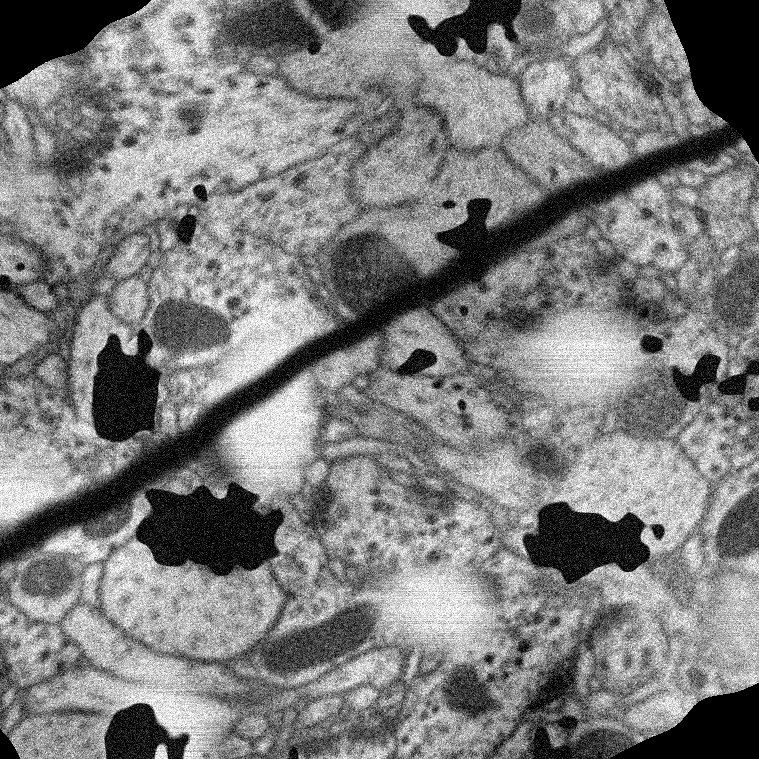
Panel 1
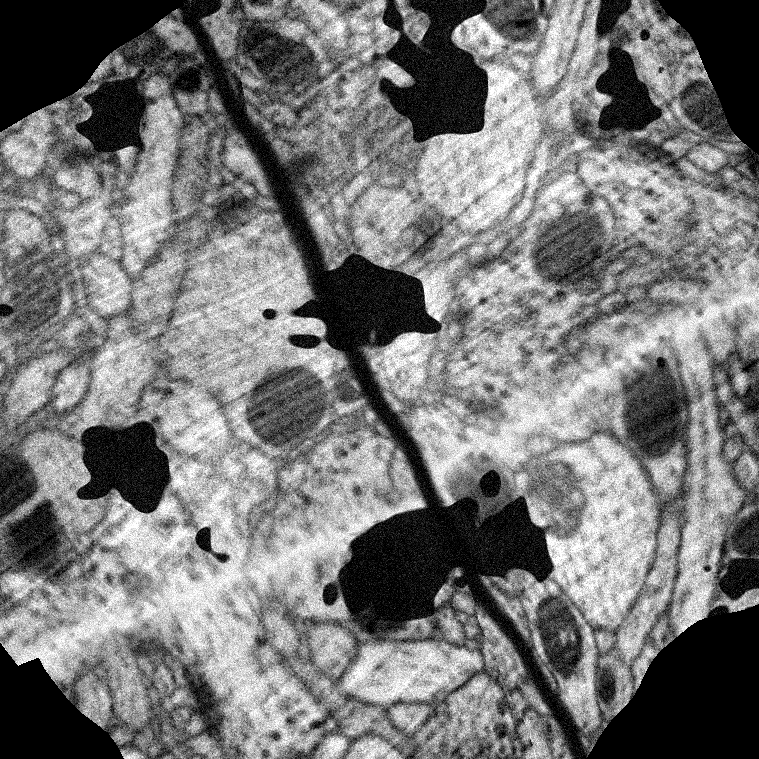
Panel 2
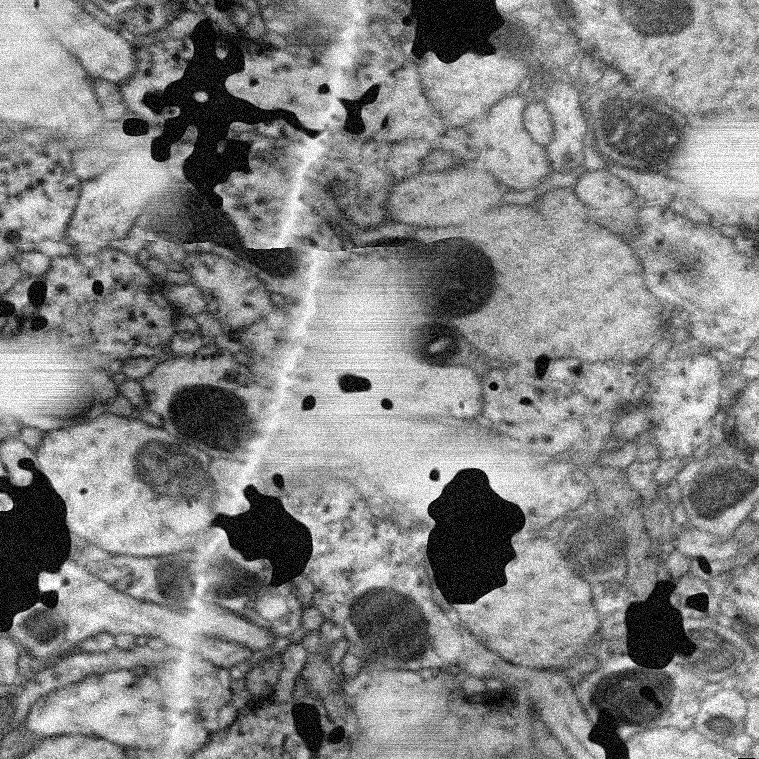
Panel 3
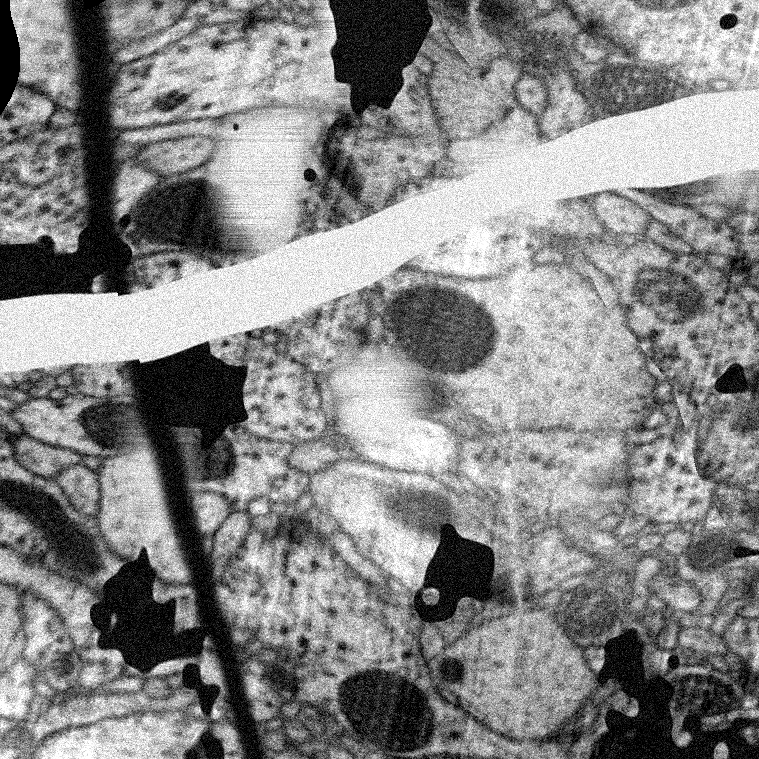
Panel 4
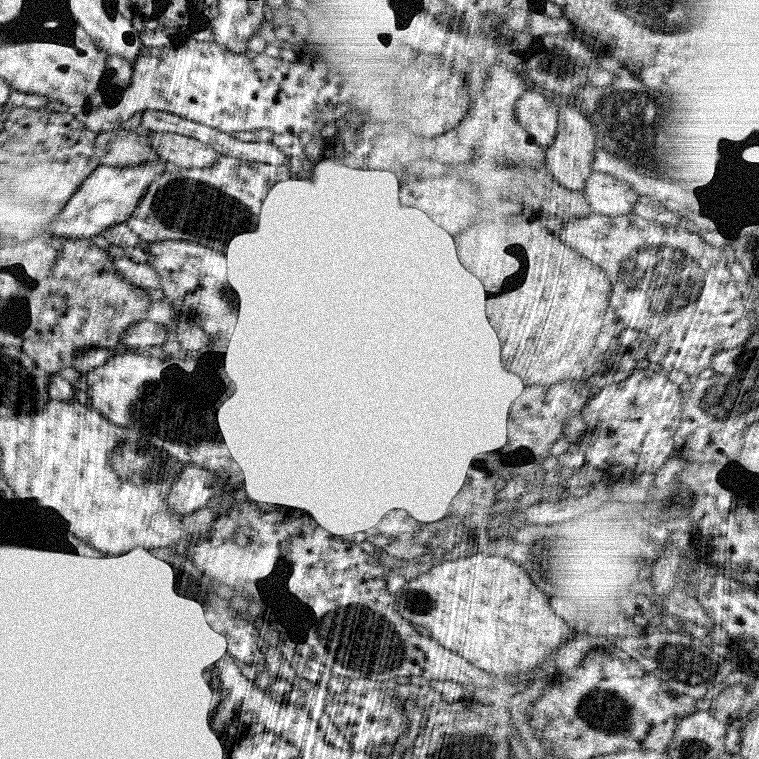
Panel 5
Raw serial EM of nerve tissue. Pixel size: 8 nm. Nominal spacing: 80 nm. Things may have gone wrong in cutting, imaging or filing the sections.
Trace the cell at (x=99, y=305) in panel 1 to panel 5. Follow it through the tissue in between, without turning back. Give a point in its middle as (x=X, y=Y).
(x=104, y=199)

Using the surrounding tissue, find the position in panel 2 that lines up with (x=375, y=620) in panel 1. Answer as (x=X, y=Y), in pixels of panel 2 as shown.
(x=607, y=345)

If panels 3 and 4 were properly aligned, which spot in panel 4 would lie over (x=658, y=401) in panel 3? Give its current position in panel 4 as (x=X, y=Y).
(x=655, y=472)

